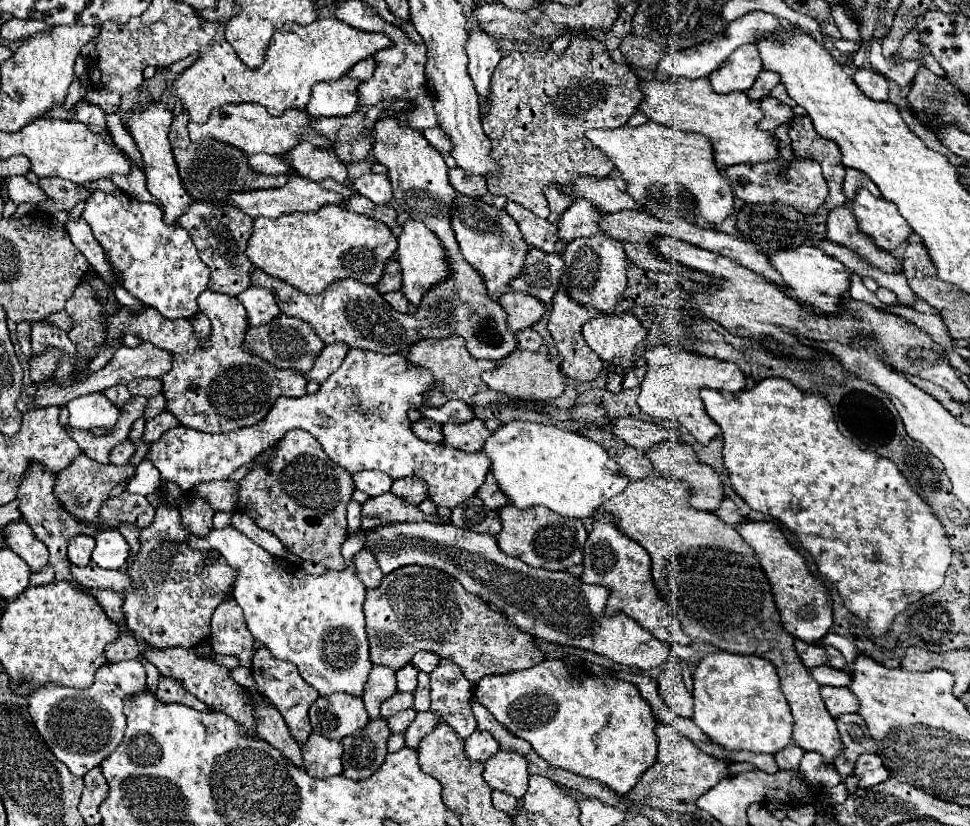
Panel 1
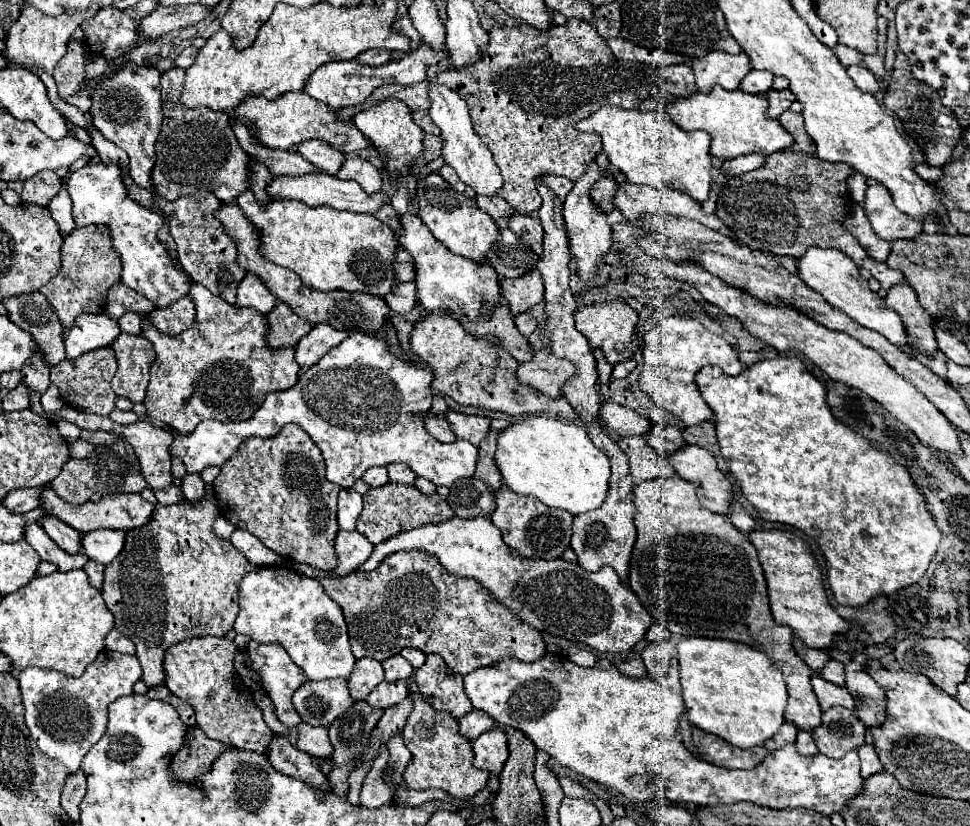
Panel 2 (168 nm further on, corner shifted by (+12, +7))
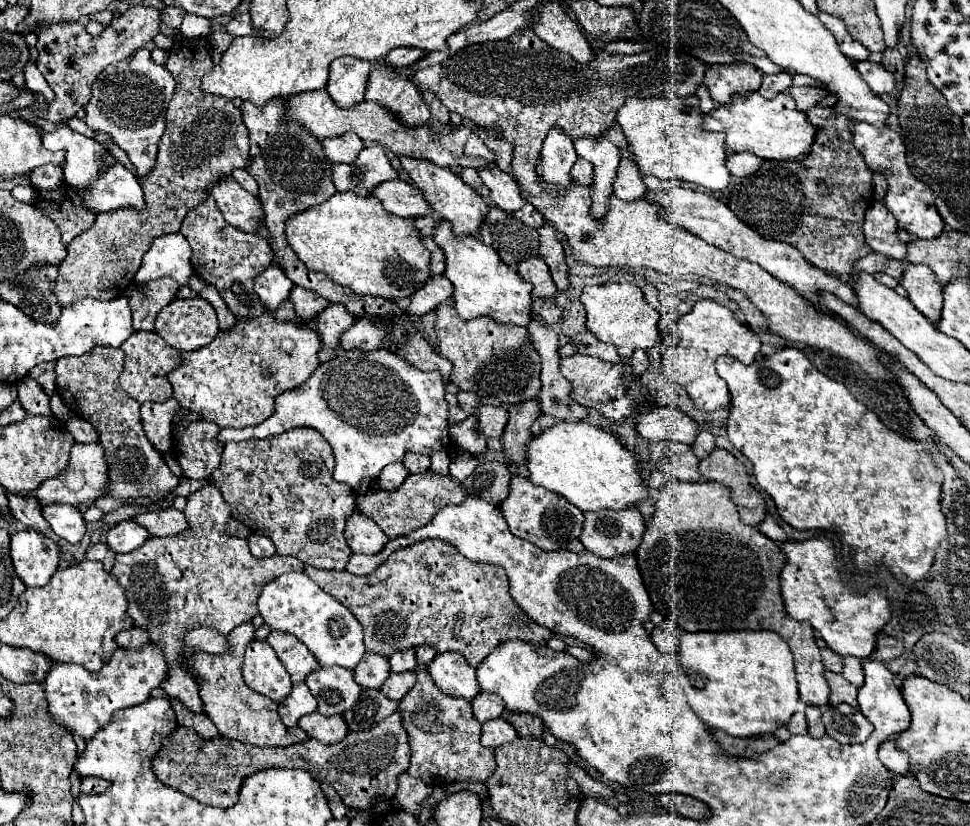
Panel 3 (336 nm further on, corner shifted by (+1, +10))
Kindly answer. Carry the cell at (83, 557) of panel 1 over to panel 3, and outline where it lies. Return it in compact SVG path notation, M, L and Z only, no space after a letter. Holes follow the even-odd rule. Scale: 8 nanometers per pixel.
M60 503L42 505L42 517L48 521L52 531L58 537L66 539L68 543L80 543L80 539L86 533L82 513L72 505L60 505Z

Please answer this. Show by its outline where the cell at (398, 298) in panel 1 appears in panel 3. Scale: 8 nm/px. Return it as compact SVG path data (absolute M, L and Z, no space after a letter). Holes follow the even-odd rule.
M432 277L420 291L412 295L408 307L410 315L426 315L434 311L442 301L452 297L452 283L446 277Z

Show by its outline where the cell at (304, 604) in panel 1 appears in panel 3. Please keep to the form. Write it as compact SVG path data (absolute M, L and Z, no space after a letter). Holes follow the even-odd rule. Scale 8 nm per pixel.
M284 573L270 581L258 597L258 609L264 617L264 623L270 625L272 631L280 629L296 635L322 667L340 665L354 669L366 653L360 621L356 621L348 607L338 603L332 595L324 593L304 573Z

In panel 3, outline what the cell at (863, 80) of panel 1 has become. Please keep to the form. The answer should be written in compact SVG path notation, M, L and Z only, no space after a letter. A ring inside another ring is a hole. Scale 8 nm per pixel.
M860 61L854 65L858 69L858 73L862 75L862 79L868 83L870 91L874 95L882 95L882 93L892 93L896 89L896 79L890 71L886 71L880 63L872 63L872 61Z

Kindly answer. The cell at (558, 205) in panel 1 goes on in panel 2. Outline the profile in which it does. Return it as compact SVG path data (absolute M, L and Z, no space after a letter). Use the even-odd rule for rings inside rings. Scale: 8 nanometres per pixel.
M545 176L545 178L541 178L541 182L549 188L549 190L553 190L555 194L557 194L557 198L565 198L567 194L569 194L569 190L573 188L573 182L571 180L567 180L567 178L563 178L563 176Z

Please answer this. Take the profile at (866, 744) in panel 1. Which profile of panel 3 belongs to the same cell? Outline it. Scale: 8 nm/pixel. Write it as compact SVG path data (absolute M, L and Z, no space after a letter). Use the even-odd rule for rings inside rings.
M850 705L828 707L822 711L822 721L826 725L826 733L834 737L842 745L850 743L864 743L870 733L874 731L872 723Z

